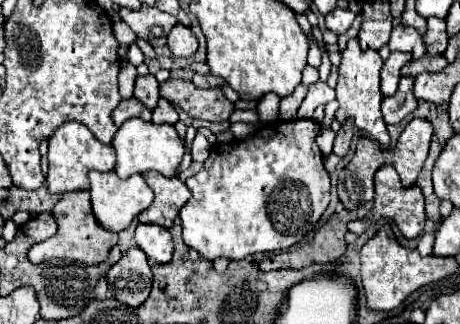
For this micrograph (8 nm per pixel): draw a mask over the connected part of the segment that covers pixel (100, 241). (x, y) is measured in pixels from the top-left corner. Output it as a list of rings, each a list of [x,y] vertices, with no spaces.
[[[88,190],[62,194],[62,198],[58,200],[58,204],[52,210],[52,216],[56,218],[58,232],[52,238],[48,238],[44,242],[32,246],[32,250],[28,250],[30,262],[40,264],[40,262],[50,260],[50,258],[68,258],[68,260],[78,260],[84,264],[98,264],[98,262],[106,260],[108,250],[118,242],[118,234],[104,230],[104,226],[100,226],[100,222],[94,220]]]

